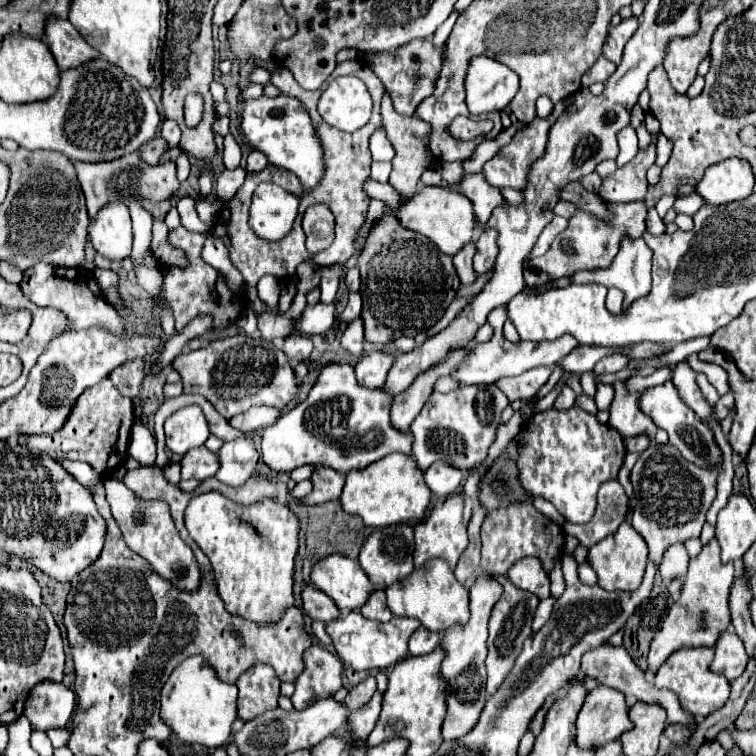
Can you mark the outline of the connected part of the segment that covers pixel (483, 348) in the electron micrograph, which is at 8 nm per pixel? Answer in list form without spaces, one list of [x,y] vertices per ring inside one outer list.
[[[506,305],[499,306],[492,310],[487,322],[494,328],[493,339],[487,343],[479,343],[475,345],[475,349],[471,351],[469,359],[459,365],[459,369],[453,373],[453,377],[463,383],[463,385],[479,385],[479,383],[495,383],[501,377],[507,375],[519,375],[523,371],[529,371],[533,367],[545,365],[545,367],[553,367],[561,357],[565,357],[571,349],[575,349],[579,343],[571,337],[571,335],[563,335],[555,341],[543,341],[543,343],[531,343],[531,341],[519,341],[519,343],[511,343],[505,339],[503,335],[503,324],[507,320]]]

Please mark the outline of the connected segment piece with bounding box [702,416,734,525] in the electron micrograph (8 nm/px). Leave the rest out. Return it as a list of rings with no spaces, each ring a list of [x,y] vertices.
[[[715,416],[709,417],[709,419],[703,419],[702,421],[703,423],[707,423],[707,425],[713,429],[715,440],[721,449],[724,459],[723,473],[721,473],[719,479],[717,479],[717,497],[715,497],[715,501],[711,503],[709,511],[707,511],[707,523],[709,523],[709,525],[715,525],[717,513],[721,511],[723,505],[727,505],[727,501],[729,501],[729,497],[731,497],[731,489],[733,489],[734,467],[731,460],[732,449],[725,441],[720,422]]]

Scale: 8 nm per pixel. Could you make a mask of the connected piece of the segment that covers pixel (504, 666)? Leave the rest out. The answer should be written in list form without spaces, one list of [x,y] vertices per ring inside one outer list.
[[[497,575],[497,579],[503,585],[505,591],[503,591],[503,597],[497,601],[497,605],[493,607],[491,621],[489,621],[489,639],[487,639],[489,655],[485,659],[485,665],[487,665],[487,693],[489,695],[493,695],[499,689],[499,685],[503,683],[507,673],[511,671],[515,659],[519,657],[523,641],[533,635],[531,623],[533,623],[533,617],[535,617],[535,611],[537,611],[537,605],[539,605],[539,597],[531,595],[531,591],[523,591],[523,589],[515,587],[513,583],[509,583],[509,579],[505,575]]]

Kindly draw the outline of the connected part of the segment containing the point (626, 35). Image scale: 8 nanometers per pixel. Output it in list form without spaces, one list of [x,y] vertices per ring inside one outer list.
[[[631,17],[631,19],[623,19],[621,25],[611,27],[609,37],[605,41],[605,47],[603,47],[603,57],[613,61],[615,65],[619,65],[619,59],[623,57],[623,47],[631,39],[631,35],[637,29],[637,25],[639,25],[637,19]]]

